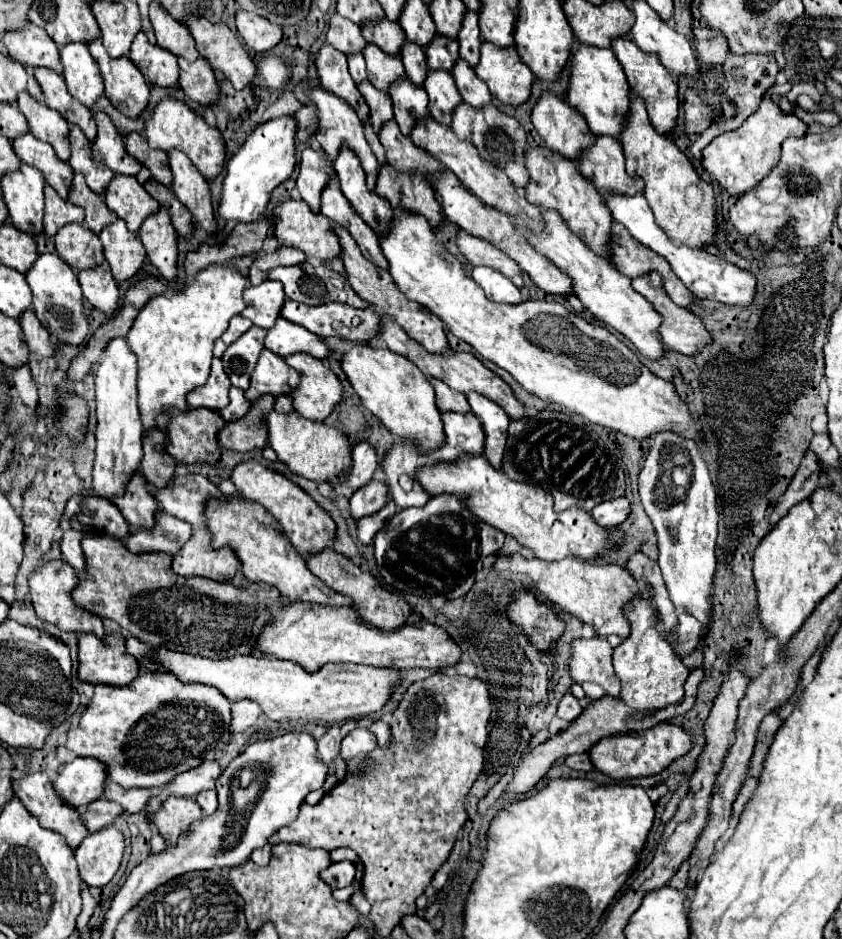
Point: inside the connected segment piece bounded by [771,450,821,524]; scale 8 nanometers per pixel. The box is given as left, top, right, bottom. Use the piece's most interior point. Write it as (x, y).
(806, 480)

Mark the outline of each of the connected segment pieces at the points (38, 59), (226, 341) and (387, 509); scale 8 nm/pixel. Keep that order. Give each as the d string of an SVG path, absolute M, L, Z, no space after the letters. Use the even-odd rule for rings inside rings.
M27 24L19 32L7 32L5 46L9 50L9 56L13 56L23 66L31 66L31 68L43 66L55 70L57 74L63 72L57 44L43 28L35 24Z
M233 316L231 322L229 322L229 328L227 328L227 330L223 332L223 336L215 342L213 354L219 358L219 356L221 356L237 338L241 338L251 326L253 326L251 320L245 320L245 318L241 318L241 316Z
M387 502L383 506L383 510L379 510L377 514L371 514L371 516L365 516L357 522L357 534L359 534L359 540L363 544L371 544L375 534L393 518L395 514L395 504L393 502Z

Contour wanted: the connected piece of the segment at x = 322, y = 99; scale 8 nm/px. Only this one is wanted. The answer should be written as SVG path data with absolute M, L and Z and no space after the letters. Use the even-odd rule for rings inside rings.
M311 88L309 90L309 96L311 96L313 104L317 106L317 114L319 114L319 130L317 130L315 138L321 144L321 148L325 150L325 154L331 160L335 160L339 156L339 150L343 146L349 148L351 152L355 152L355 156L359 158L359 162L361 162L361 166L363 166L363 170L367 174L367 188L373 190L375 188L375 182L377 182L377 174L379 174L379 164L377 164L377 160L375 160L369 144L367 144L367 140L363 136L363 126L361 126L357 114L355 114L355 110L345 100L337 98L335 94L329 94L323 88Z

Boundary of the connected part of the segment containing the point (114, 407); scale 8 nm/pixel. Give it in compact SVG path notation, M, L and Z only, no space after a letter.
M115 338L103 350L101 362L95 368L95 388L97 388L97 456L93 468L93 496L117 498L123 496L131 474L139 468L143 458L141 448L141 418L137 408L137 358L127 348L123 338Z

